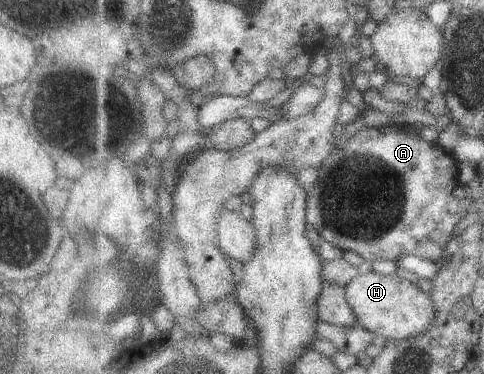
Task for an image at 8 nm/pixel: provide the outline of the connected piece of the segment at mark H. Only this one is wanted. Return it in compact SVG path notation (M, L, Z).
M373 260L371 268L372 270L367 272L355 273L355 279L346 287L349 306L355 311L359 324L376 336L385 337L387 340L403 340L427 333L437 318L437 309L428 292L423 293L417 284L395 274L397 268L392 260Z

